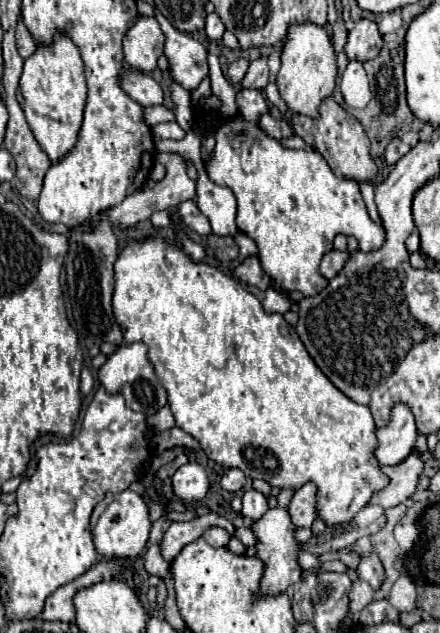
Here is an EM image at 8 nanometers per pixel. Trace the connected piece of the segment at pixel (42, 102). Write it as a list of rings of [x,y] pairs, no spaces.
[[[56,36],[52,46],[38,46],[38,50],[24,60],[24,72],[20,78],[20,88],[24,96],[24,114],[30,130],[48,154],[50,162],[62,160],[78,140],[84,104],[86,104],[86,78],[80,50],[72,44],[68,36]]]

